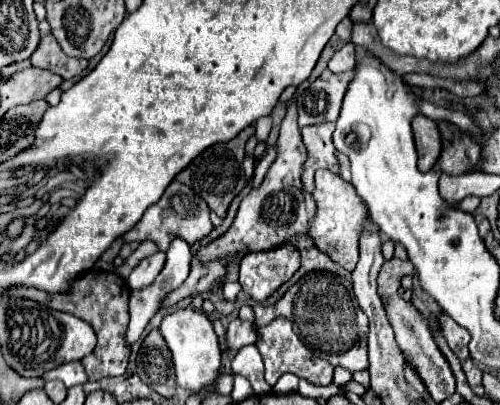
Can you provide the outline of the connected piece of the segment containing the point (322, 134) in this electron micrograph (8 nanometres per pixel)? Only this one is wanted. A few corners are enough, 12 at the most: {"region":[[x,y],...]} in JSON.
{"region":[[334,124],[302,128],[308,152],[304,192],[314,190],[314,172],[340,170],[332,144]]}

